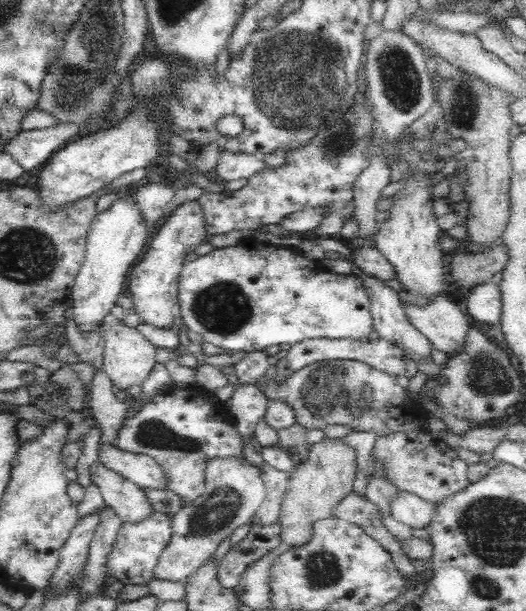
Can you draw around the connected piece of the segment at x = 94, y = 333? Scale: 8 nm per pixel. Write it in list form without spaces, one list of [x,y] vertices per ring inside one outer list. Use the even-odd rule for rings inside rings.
[[[71,317],[68,320],[65,338],[72,343],[76,352],[79,352],[81,362],[89,361],[94,363],[96,368],[102,369],[104,329],[108,325],[107,320],[102,320],[102,324],[98,323],[96,329],[87,331],[82,331],[78,326],[75,326]]]

